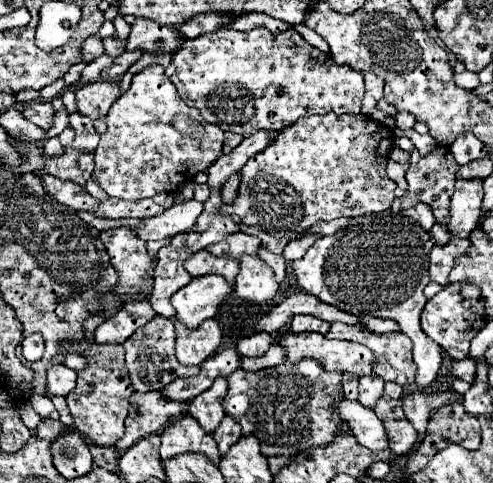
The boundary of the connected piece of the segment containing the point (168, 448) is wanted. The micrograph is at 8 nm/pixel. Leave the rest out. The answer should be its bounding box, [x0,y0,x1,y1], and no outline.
[159,417,221,465]

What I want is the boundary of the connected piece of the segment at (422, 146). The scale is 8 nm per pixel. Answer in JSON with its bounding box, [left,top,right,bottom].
[393,129,439,155]

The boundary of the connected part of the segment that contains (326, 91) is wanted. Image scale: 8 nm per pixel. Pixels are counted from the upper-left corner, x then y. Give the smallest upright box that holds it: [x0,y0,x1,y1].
[165,27,365,137]

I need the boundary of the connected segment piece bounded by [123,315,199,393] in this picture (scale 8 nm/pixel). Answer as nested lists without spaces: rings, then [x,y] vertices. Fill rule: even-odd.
[[[155,315],[149,323],[145,323],[141,329],[137,329],[125,343],[125,361],[127,361],[127,369],[129,369],[129,379],[131,385],[137,393],[149,393],[149,391],[159,391],[163,387],[167,387],[169,383],[173,383],[179,377],[191,377],[199,373],[199,367],[185,367],[175,359],[173,353],[173,345],[175,345],[175,321],[173,317],[161,317]]]

